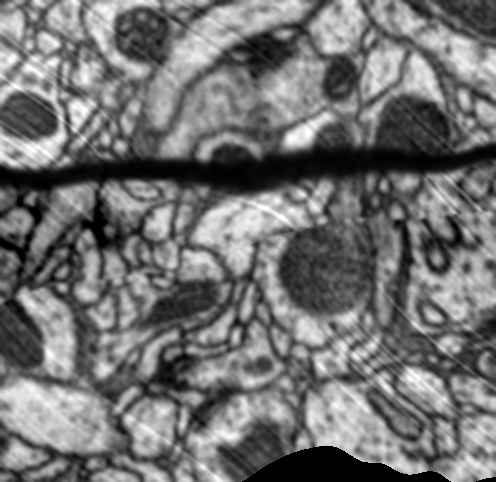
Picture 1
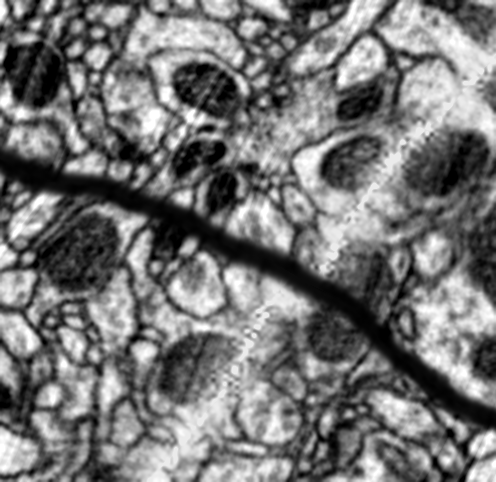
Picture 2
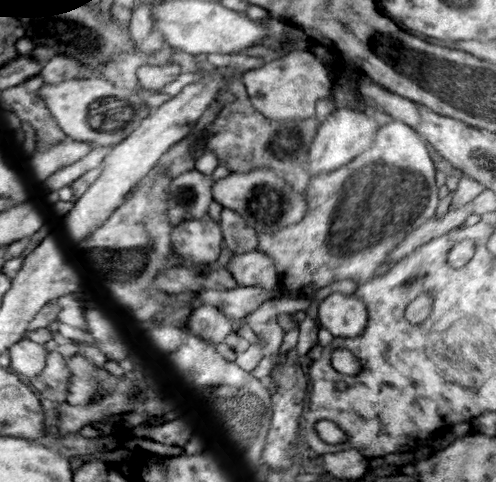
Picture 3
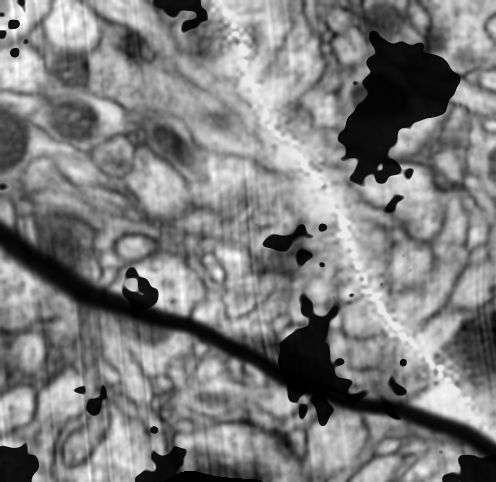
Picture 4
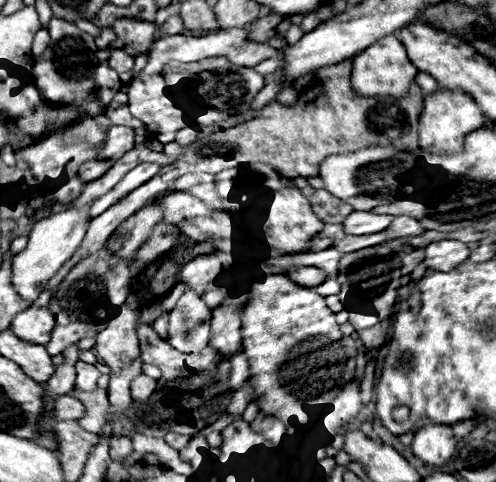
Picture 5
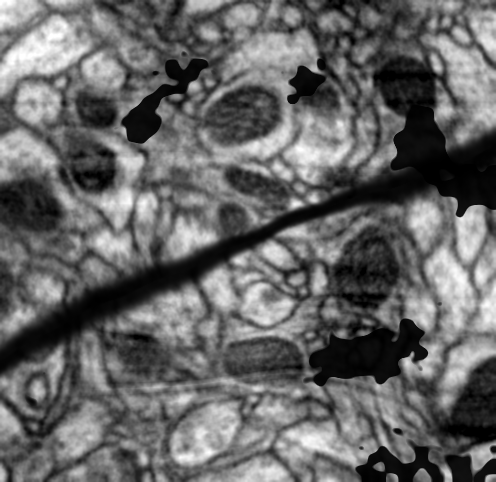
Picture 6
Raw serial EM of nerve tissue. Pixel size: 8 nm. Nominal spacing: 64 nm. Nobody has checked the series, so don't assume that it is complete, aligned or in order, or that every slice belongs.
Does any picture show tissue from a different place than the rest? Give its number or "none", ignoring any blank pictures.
none

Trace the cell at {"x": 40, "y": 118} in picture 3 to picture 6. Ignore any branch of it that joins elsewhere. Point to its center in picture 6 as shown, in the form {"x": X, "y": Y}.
{"x": 329, "y": 22}

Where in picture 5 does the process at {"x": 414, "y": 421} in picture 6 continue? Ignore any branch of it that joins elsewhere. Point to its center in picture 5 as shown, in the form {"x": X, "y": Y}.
{"x": 68, "y": 408}

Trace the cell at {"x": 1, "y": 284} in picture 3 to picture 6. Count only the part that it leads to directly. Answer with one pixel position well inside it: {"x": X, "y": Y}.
{"x": 420, "y": 312}

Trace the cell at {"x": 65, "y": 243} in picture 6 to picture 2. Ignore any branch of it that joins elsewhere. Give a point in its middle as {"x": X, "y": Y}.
{"x": 391, "y": 207}

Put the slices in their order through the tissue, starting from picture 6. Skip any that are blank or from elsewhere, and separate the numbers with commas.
6, 2, 5, 4, 1, 3

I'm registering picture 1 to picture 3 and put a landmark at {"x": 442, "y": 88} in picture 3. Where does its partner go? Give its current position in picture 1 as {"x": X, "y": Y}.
{"x": 458, "y": 1}

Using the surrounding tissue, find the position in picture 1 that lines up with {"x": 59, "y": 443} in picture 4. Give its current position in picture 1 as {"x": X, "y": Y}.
{"x": 424, "y": 419}

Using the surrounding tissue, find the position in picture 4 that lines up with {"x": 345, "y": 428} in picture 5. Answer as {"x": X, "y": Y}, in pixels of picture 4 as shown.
{"x": 109, "y": 361}

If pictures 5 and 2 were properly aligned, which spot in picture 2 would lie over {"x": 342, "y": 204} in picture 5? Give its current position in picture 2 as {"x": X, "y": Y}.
{"x": 306, "y": 205}

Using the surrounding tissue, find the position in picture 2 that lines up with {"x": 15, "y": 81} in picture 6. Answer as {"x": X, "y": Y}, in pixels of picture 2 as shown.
{"x": 451, "y": 53}

